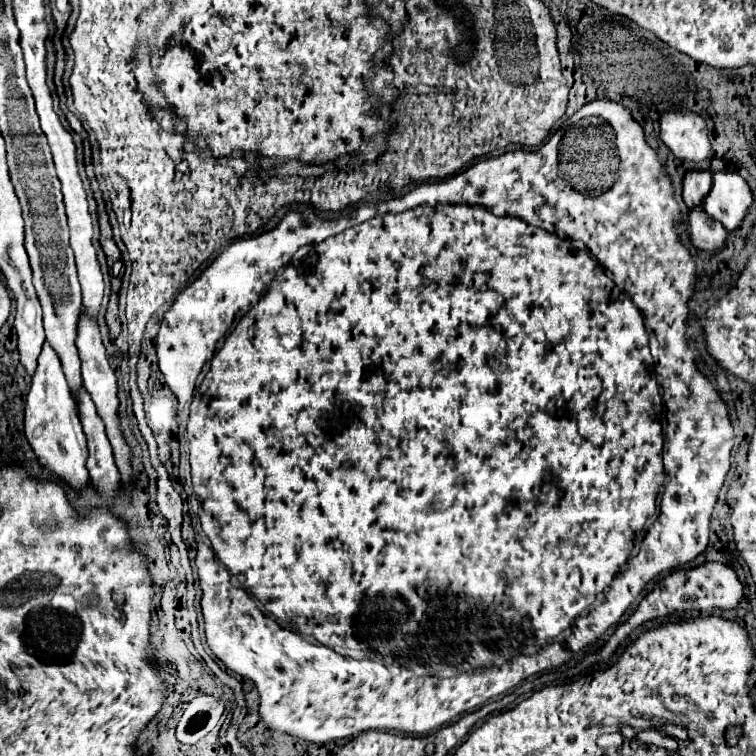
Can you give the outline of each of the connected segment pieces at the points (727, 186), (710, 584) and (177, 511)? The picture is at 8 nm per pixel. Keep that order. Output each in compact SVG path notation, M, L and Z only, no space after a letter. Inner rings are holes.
M718 172L712 180L712 190L704 200L704 210L734 232L746 218L754 196L748 182L734 172Z
M706 562L688 570L674 570L672 574L664 576L656 588L642 600L638 605L638 610L623 623L617 632L613 633L609 640L623 640L630 632L640 624L672 614L684 614L684 612L708 612L708 610L734 610L742 600L742 584L736 576L736 572L730 566L718 564L718 562ZM626 625L626 629L624 628ZM624 628L624 629L623 629Z
M150 454L150 460L152 460L152 466L156 468L156 476L158 476L158 506L160 506L160 512L168 520L172 542L178 546L178 550L180 550L180 554L184 556L184 562L186 562L188 550L186 550L186 546L182 542L182 536L180 536L180 528L182 528L182 498L174 490L170 478L168 478L168 472L166 472L164 464L158 460L158 456L152 458L152 454Z

